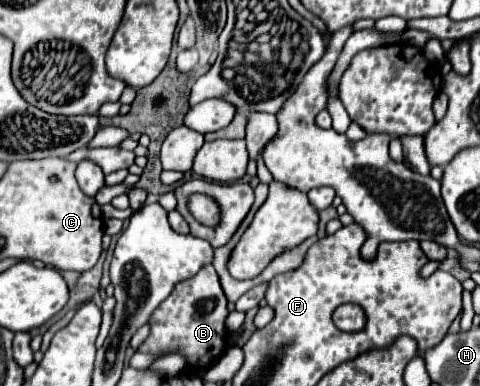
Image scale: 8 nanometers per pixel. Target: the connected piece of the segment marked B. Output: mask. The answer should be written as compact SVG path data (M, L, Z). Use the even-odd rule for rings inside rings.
M212 264L204 266L196 276L182 280L174 286L172 294L152 312L148 324L150 334L138 346L138 352L160 354L164 350L182 352L188 356L188 364L198 368L208 368L226 348L226 328L224 320L228 316L226 296L220 286L218 274Z

